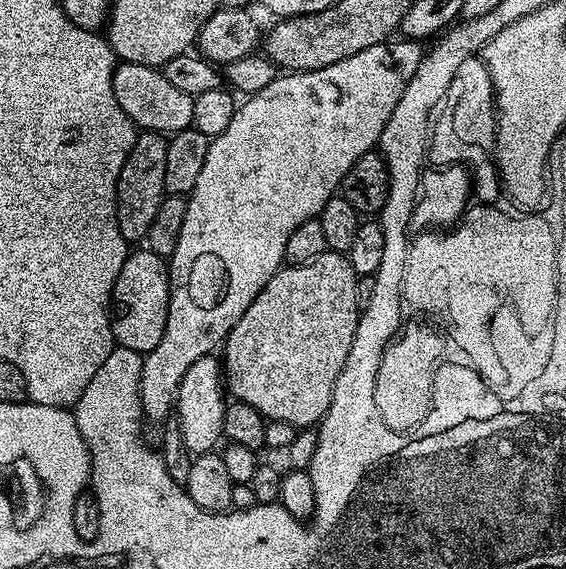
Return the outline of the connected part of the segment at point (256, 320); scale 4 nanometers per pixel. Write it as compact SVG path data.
M333 251L322 253L306 265L287 264L274 273L272 279L268 279L268 283L260 291L260 295L256 295L256 299L252 299L252 307L248 307L248 311L244 311L244 315L240 315L240 323L236 323L236 327L232 327L232 331L226 336L224 342L224 350L226 349L224 385L229 396L235 401L248 403L248 407L256 407L256 411L260 411L260 415L265 417L267 421L292 423L297 430L317 426L332 403L332 391L336 387L336 379L344 367L344 359L348 359L348 351L352 347L352 335L356 335L356 323L360 312L356 303L358 278L359 276L354 272L349 256Z

